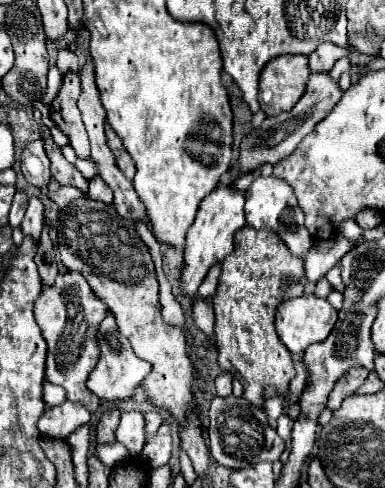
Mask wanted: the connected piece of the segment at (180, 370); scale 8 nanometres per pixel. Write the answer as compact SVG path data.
M86 197L80 201L72 201L72 205L68 205L68 209L60 209L56 233L58 233L58 253L60 253L62 263L70 271L78 271L84 275L84 279L90 283L94 295L100 297L100 301L104 301L108 305L108 309L114 313L118 331L132 343L134 353L152 365L150 375L142 381L146 397L152 401L154 407L168 411L170 417L178 421L178 429L182 429L184 421L186 421L186 411L192 407L192 399L194 399L194 393L192 393L194 367L186 355L186 335L182 333L180 327L164 323L164 319L160 315L158 281L156 281L156 273L154 273L154 263L148 253L148 247L138 237L134 225L130 225L124 217L120 217L112 205L106 205L102 201Z

